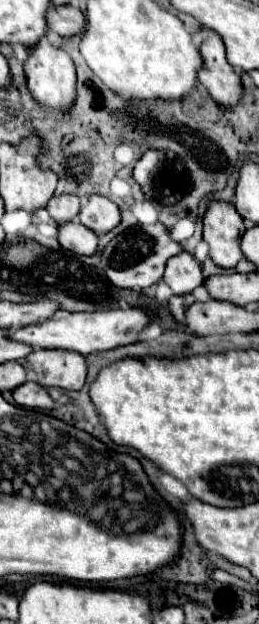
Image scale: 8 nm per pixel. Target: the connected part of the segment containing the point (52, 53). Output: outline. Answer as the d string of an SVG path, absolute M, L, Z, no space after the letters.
M44 35L42 41L38 41L34 47L28 49L28 59L24 61L24 73L28 79L28 89L40 105L50 105L56 111L68 111L68 107L76 97L74 63L66 51L54 47L48 41L48 35Z

